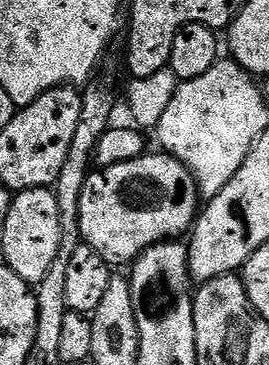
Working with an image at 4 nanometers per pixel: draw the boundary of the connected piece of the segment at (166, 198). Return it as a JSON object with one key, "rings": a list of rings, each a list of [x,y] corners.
{"rings":[[[148,152],[113,168],[92,169],[85,180],[79,205],[81,239],[112,267],[130,267],[156,242],[186,235],[197,217],[201,199],[191,171],[170,154],[158,153]]]}

